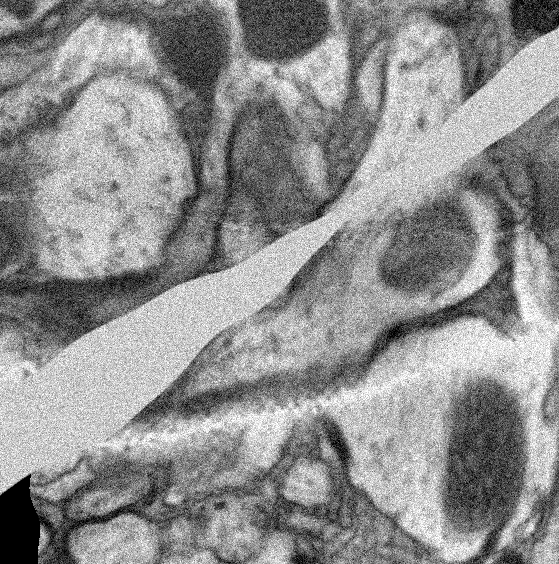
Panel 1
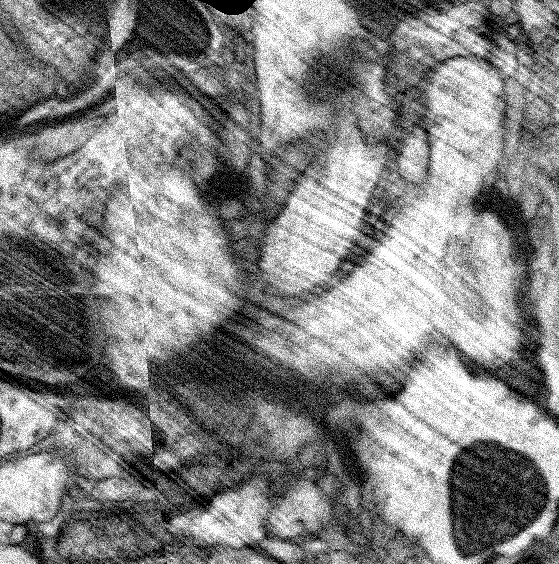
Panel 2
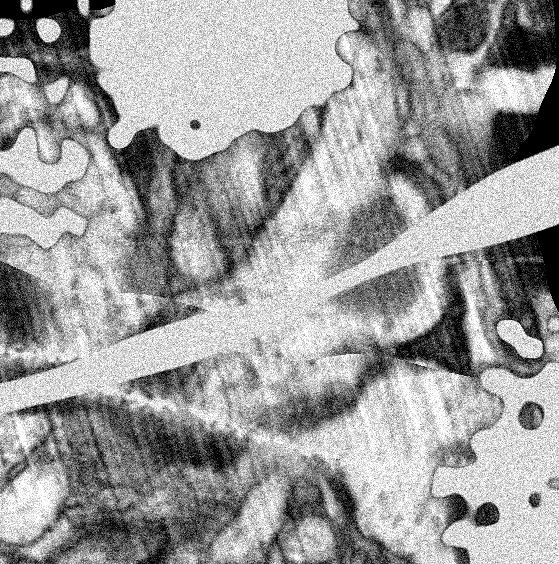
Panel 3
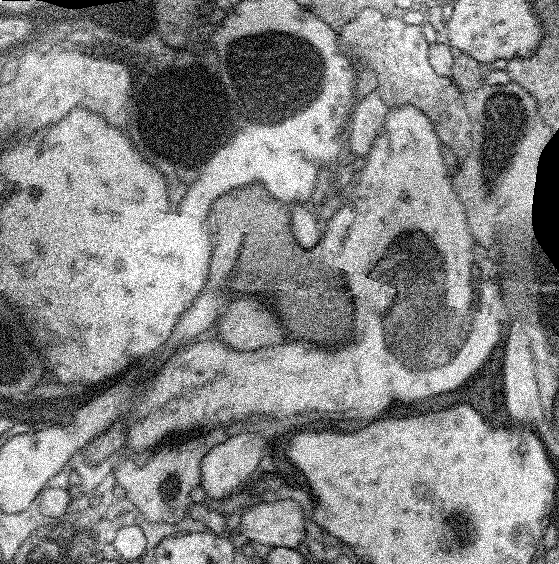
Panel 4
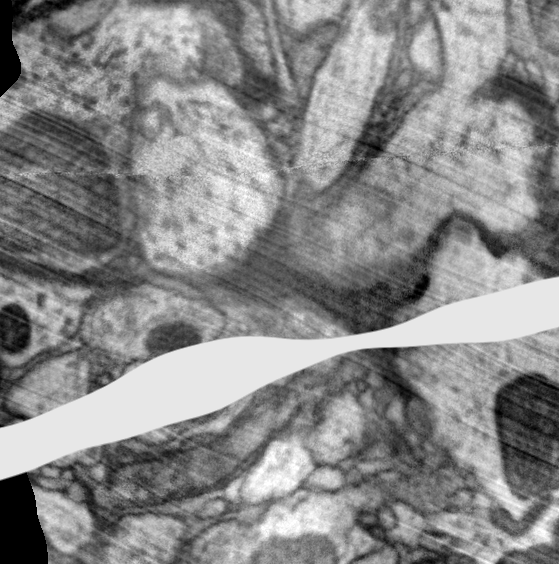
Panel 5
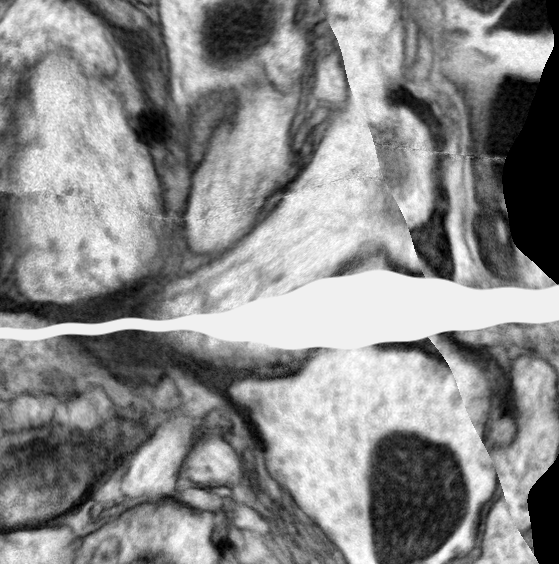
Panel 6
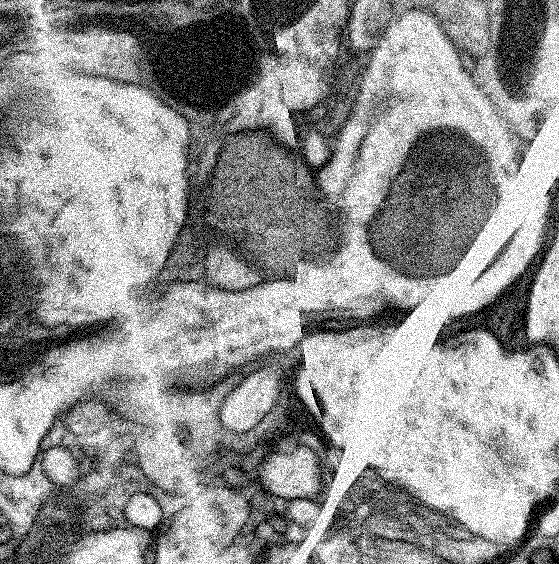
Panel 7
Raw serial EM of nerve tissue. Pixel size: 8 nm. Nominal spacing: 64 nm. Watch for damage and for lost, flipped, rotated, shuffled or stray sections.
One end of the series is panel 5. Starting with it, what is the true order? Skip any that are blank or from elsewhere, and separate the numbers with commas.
5, 2, 6, 3, 1, 4, 7

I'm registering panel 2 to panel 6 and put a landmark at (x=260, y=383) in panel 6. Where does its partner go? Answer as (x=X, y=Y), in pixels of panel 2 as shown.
(x=360, y=406)

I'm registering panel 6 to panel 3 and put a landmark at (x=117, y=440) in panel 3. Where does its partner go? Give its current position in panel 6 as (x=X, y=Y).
(x=38, y=348)

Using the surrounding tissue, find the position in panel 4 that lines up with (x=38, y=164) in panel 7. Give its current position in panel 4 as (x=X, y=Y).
(x=24, y=207)

